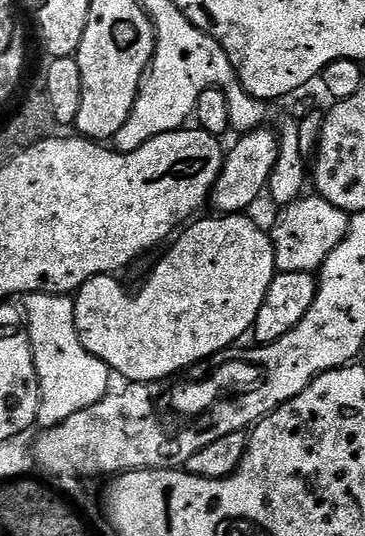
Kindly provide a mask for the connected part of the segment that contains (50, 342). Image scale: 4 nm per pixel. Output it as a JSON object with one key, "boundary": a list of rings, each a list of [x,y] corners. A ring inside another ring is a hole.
{"boundary":[[[27,294],[23,298],[25,325],[29,328],[29,339],[35,360],[35,372],[39,376],[39,412],[37,426],[48,428],[63,424],[65,420],[85,408],[99,403],[110,393],[109,366],[91,356],[79,341],[75,332],[75,308],[73,298],[63,294]]]}

